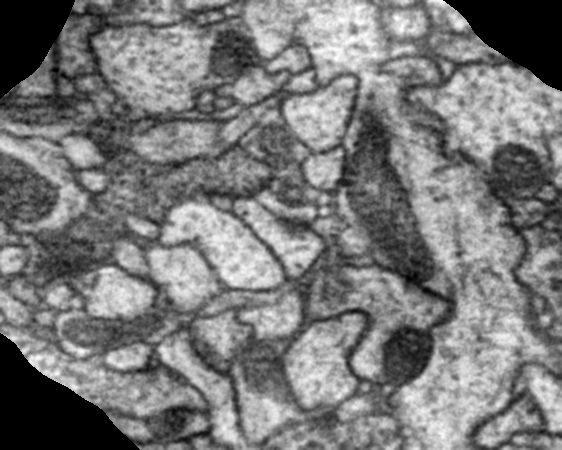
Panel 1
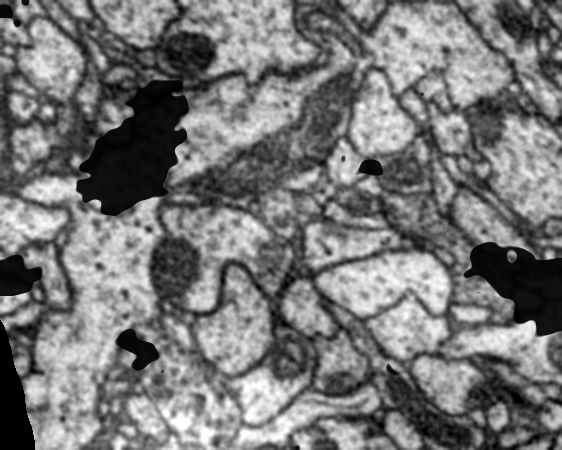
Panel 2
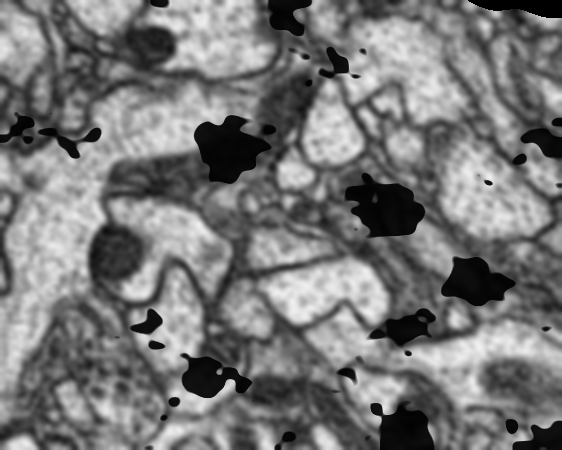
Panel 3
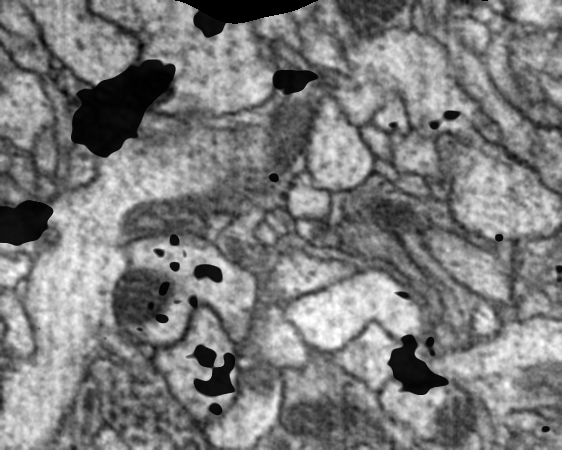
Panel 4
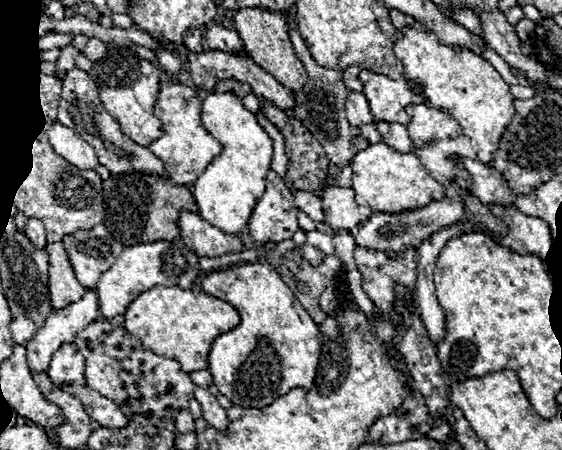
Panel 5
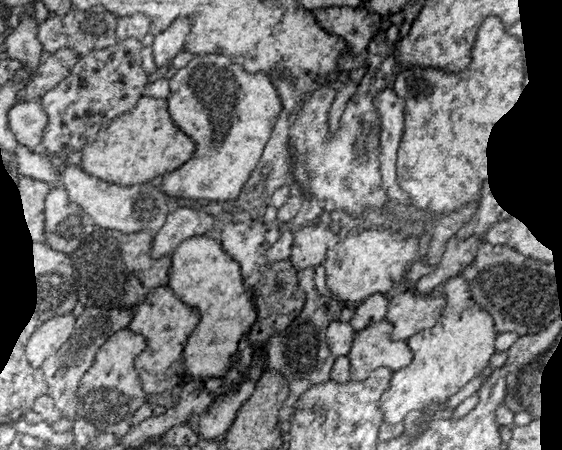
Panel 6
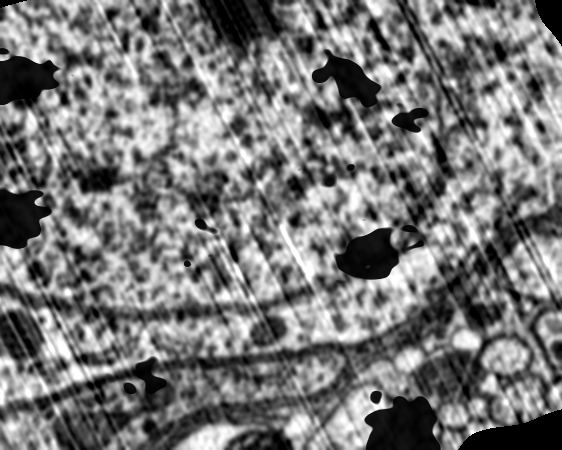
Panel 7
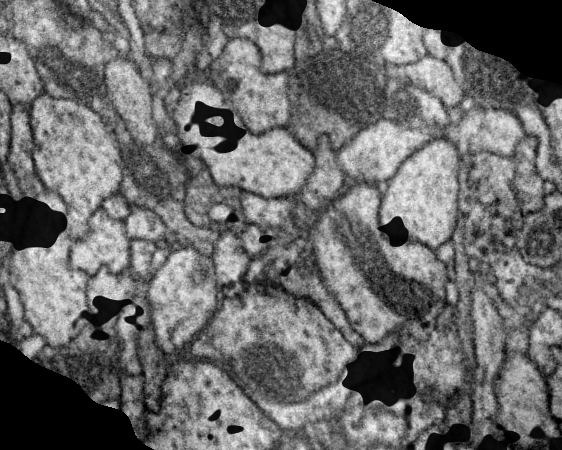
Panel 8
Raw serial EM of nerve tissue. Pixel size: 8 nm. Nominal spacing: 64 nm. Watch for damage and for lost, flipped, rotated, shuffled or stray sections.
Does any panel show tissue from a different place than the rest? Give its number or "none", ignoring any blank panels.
7

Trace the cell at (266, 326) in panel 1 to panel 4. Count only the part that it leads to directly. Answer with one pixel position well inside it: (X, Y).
(282, 342)

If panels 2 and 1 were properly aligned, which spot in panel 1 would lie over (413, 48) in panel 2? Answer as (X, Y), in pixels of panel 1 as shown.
(333, 35)

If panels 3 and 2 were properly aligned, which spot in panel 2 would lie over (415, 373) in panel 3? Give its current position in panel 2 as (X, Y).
(485, 355)

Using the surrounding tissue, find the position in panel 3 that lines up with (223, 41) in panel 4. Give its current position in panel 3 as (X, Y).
(230, 6)

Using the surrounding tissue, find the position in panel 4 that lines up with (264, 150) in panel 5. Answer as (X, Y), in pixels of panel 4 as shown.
(371, 277)

